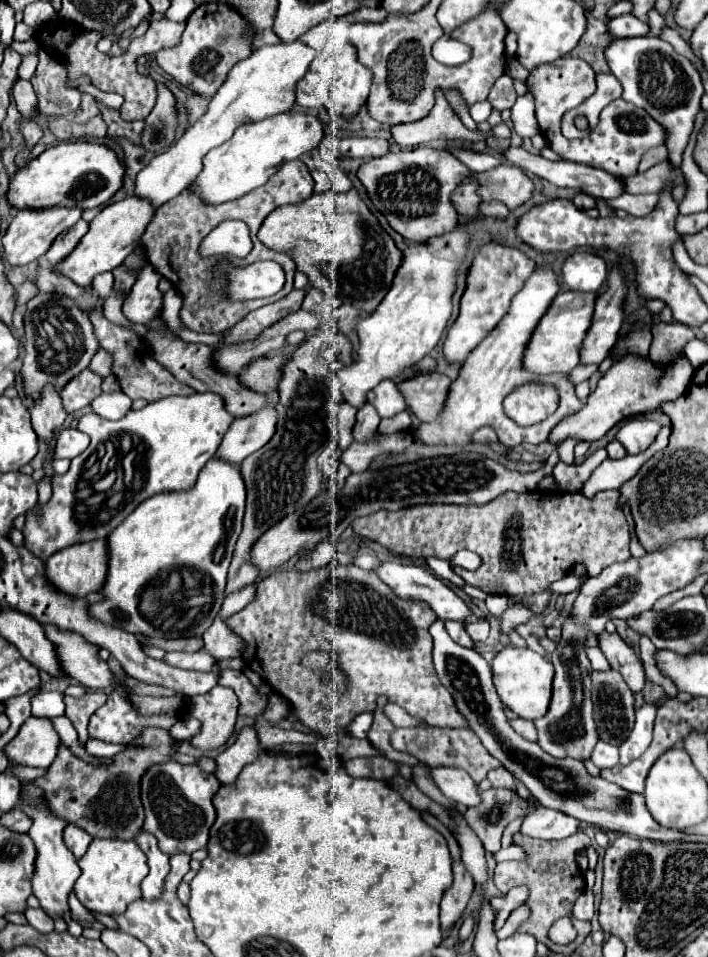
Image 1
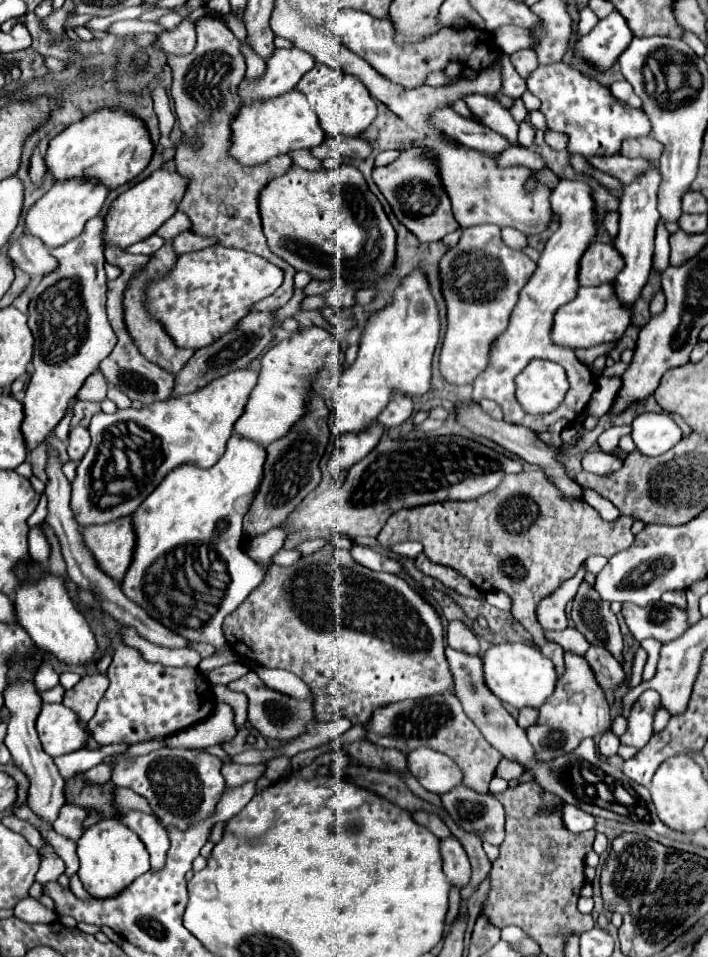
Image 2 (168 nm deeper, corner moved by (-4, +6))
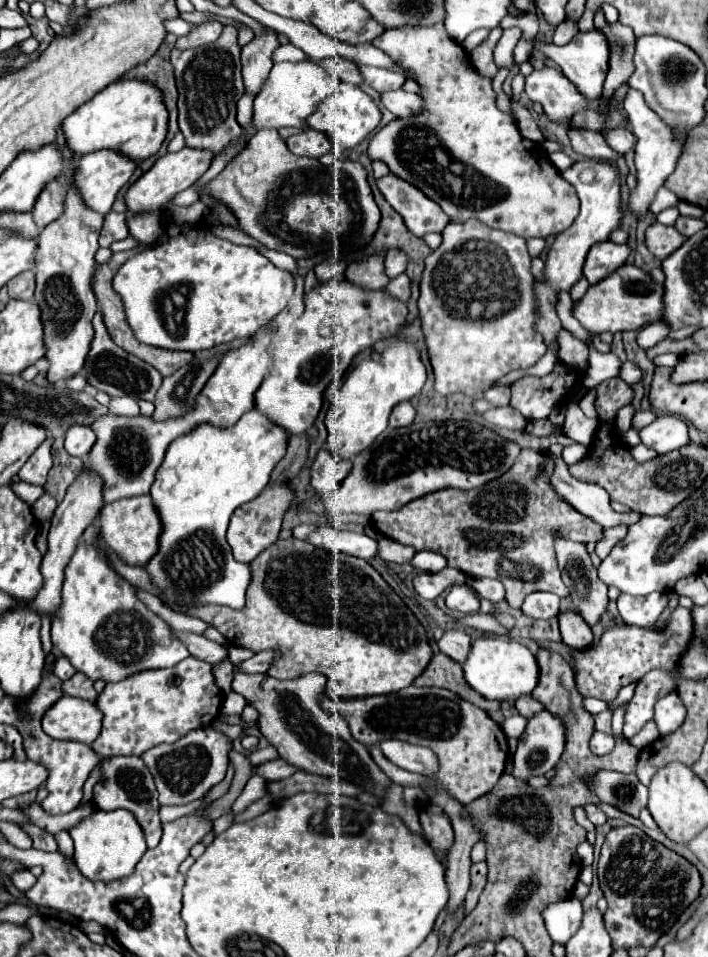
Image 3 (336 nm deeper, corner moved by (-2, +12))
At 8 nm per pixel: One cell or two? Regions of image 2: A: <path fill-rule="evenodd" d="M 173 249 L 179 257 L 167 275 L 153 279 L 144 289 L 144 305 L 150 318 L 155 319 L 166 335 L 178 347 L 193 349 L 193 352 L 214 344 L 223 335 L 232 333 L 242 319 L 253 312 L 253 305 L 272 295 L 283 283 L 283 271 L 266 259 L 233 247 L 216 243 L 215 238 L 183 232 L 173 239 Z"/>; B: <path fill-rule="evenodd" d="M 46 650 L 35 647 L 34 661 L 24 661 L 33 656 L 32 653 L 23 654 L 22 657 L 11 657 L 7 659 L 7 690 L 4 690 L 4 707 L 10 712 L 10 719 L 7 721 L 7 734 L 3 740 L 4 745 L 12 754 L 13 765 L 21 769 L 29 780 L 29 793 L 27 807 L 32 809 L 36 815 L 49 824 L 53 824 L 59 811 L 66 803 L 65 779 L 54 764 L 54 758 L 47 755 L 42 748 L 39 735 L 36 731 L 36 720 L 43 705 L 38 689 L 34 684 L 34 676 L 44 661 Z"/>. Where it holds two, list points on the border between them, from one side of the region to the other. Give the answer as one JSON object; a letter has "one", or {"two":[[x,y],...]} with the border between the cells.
{"A":{"two":[[216,243],[195,251],[179,254]]},"B":"one"}

